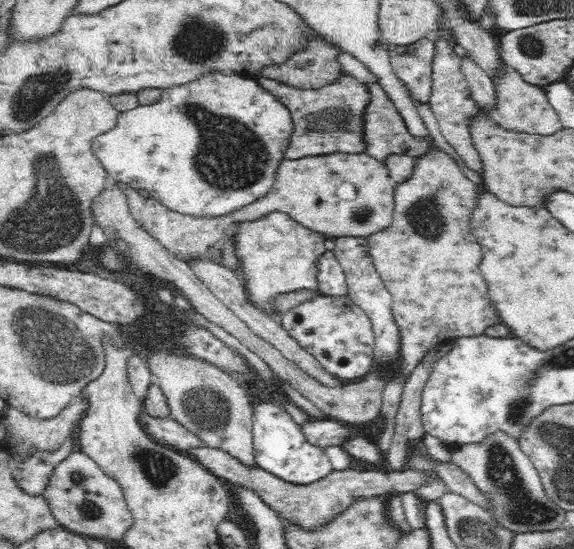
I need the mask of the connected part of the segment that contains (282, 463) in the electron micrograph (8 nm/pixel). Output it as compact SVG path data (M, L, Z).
M256 399L251 409L251 434L254 442L255 460L262 470L274 474L292 483L308 483L326 477L332 473L332 464L327 453L319 444L312 443L308 439L304 427L298 425L289 413L286 413L280 405L272 399Z

